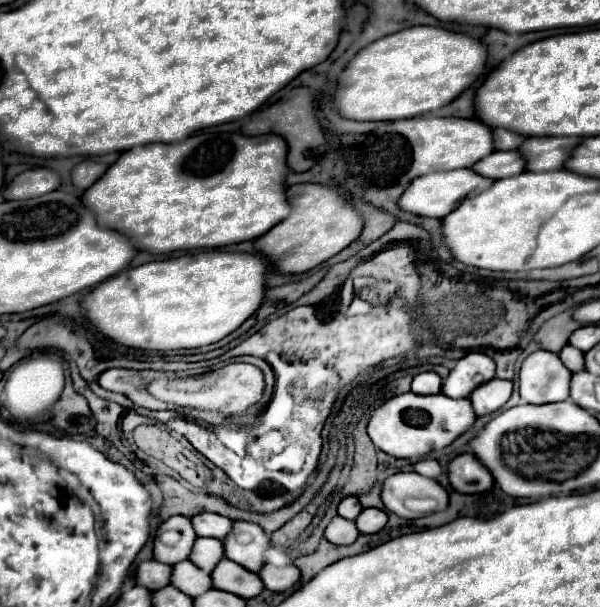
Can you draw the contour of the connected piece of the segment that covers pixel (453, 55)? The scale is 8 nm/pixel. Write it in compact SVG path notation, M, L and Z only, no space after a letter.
M411 26L369 44L349 62L335 94L335 108L351 120L415 118L447 106L475 84L485 60L485 46L463 32Z

